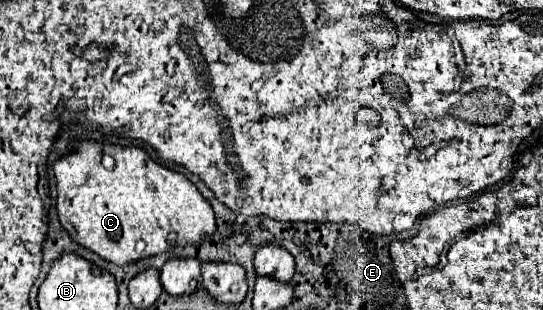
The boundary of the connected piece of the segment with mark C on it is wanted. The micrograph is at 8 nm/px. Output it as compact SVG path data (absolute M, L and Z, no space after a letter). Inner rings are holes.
M93 139L77 141L73 149L59 157L53 163L55 179L57 179L57 211L59 211L59 221L69 235L95 251L99 257L123 265L131 263L149 255L163 253L167 249L167 235L171 231L177 233L177 243L187 245L187 243L199 243L205 235L211 235L215 231L215 215L207 199L197 191L197 187L177 171L171 171L169 167L157 163L147 155L145 149L141 147L123 147L123 145L113 145L113 143L101 143ZM111 155L115 159L115 169L107 171L101 165L101 157Z

